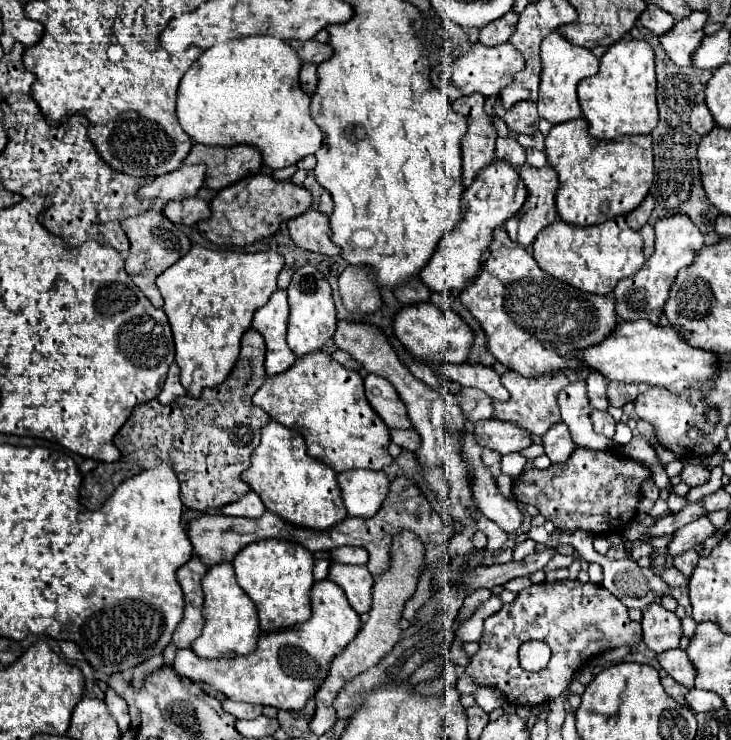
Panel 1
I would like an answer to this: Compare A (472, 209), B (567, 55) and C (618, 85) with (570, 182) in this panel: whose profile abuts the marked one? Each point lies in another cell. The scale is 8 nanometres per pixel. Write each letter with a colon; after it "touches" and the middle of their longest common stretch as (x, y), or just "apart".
A: apart
B: touches (567, 121)
C: touches (614, 138)

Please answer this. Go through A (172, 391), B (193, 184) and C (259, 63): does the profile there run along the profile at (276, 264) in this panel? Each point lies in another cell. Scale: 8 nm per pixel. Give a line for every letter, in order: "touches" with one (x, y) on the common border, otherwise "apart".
A: touches (179, 378)
B: apart
C: apart

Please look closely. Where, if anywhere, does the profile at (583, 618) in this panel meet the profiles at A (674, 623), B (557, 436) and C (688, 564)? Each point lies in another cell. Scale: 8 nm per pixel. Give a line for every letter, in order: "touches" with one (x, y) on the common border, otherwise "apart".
A: touches (641, 629)
B: apart
C: apart

